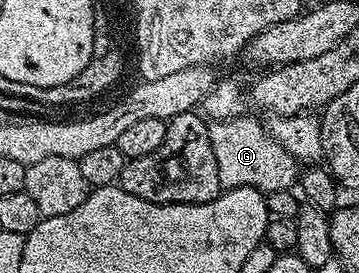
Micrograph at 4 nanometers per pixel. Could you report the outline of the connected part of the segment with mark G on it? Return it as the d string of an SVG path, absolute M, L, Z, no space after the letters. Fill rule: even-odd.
M246 116L216 119L209 124L209 138L212 140L217 175L220 176L222 187L227 190L252 186L268 195L276 191L291 190L300 177L299 162L284 151L284 147L280 147L264 125L261 126L256 120Z

